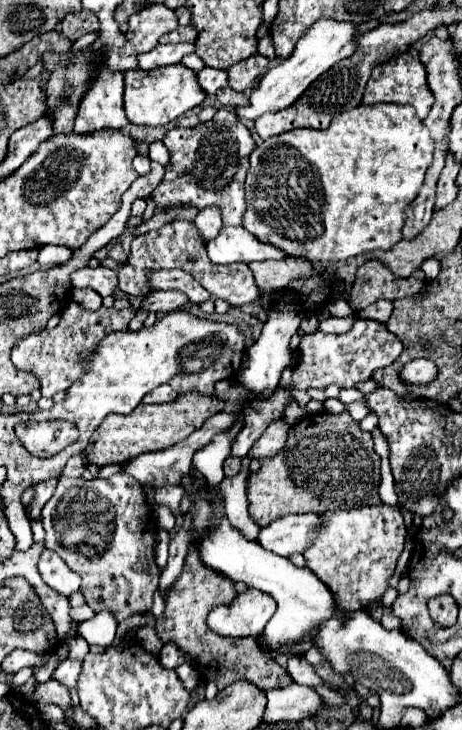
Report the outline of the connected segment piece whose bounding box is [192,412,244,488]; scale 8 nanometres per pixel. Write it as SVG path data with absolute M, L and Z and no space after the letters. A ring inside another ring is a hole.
M238 412L238 414L236 414L236 424L234 424L234 428L232 428L230 432L218 434L208 446L200 448L200 450L194 454L192 468L194 468L196 472L200 472L200 474L206 478L206 482L208 482L210 488L216 486L218 482L222 482L222 478L224 478L222 464L224 464L224 460L228 458L228 454L230 454L230 444L234 442L234 438L236 438L236 434L238 434L238 430L240 430L242 426L244 426L244 420L242 420L242 414Z

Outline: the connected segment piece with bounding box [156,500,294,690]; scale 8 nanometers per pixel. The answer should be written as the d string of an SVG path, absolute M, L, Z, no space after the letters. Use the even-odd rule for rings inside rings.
M202 500L196 502L194 506L196 510L192 514L192 528L190 528L192 540L182 576L166 596L164 616L156 618L156 632L160 640L162 642L174 640L198 664L200 676L206 682L214 680L218 684L218 690L230 686L234 680L250 680L262 690L276 690L276 688L284 688L286 684L292 684L294 680L286 676L286 670L266 650L258 646L256 638L222 638L206 626L208 612L218 604L232 602L232 598L236 598L238 592L230 578L224 578L224 574L216 574L216 570L200 562L200 554L198 554L200 534L204 534L204 526L208 526L208 518L212 518L212 504Z

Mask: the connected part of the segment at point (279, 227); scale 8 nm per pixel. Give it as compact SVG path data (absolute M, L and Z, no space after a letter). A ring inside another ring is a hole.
M372 104L372 106L356 106L354 110L348 110L332 120L332 124L326 130L312 130L312 128L298 128L284 132L280 136L264 140L256 150L250 154L250 170L246 176L246 214L244 214L244 228L252 232L260 242L272 244L280 250L284 250L288 256L306 258L312 262L340 262L348 260L352 256L358 256L362 252L370 250L388 250L396 242L402 240L402 226L404 226L404 210L406 206L416 198L420 192L420 186L424 186L424 174L428 166L432 164L432 138L428 134L428 128L422 124L420 118L416 118L416 112L412 106L404 104Z

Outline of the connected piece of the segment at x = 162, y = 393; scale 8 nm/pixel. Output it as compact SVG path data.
M164 384L164 386L158 386L156 390L152 390L152 392L148 392L146 396L144 396L144 404L162 404L162 402L172 402L174 398L176 398L178 394L168 386L168 384Z

